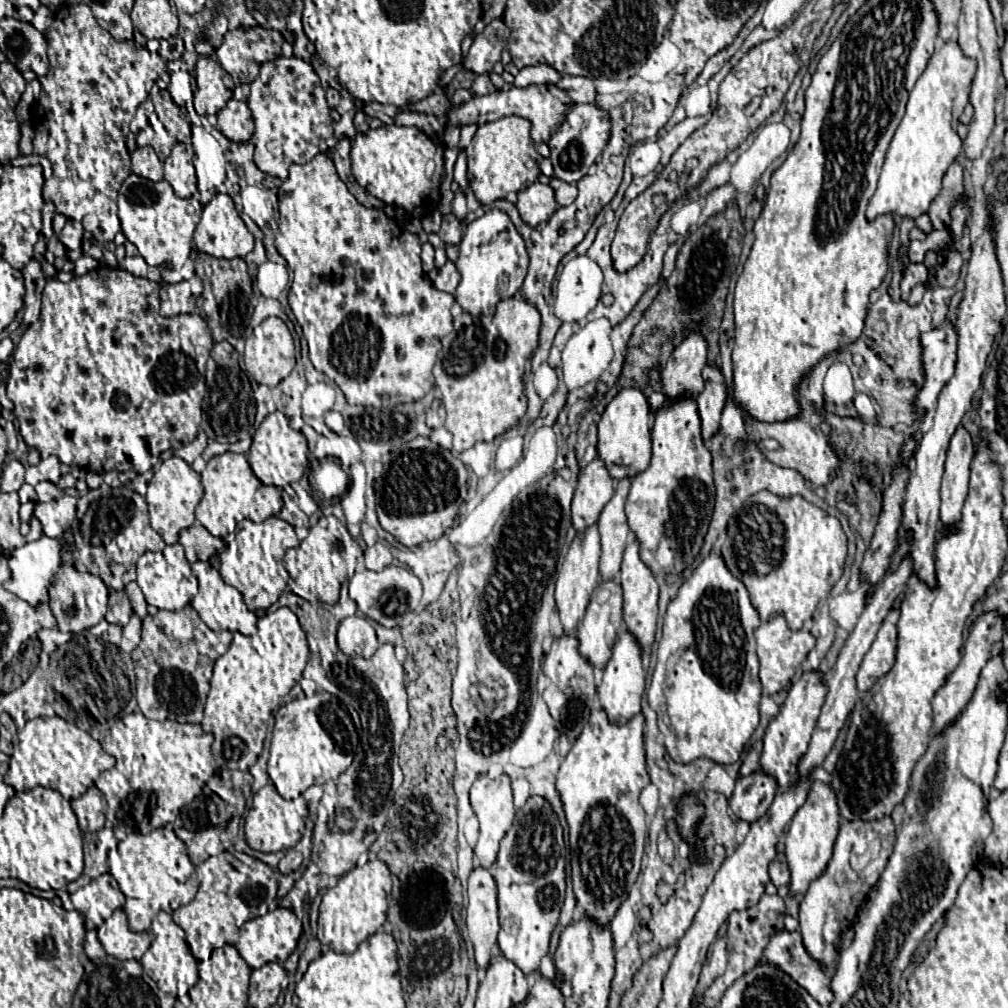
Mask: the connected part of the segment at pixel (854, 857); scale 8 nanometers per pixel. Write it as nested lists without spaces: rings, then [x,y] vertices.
[[[891,817],[881,821],[843,821],[839,837],[835,841],[833,859],[819,879],[809,885],[809,891],[801,899],[799,907],[799,931],[807,953],[823,967],[831,969],[839,951],[841,933],[853,925],[857,909],[865,901],[869,889],[877,883],[877,877],[883,873],[889,853],[893,853],[895,827]]]

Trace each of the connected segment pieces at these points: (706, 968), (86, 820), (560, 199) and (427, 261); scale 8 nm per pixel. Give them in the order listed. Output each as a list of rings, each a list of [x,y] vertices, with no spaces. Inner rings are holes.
[[[719,937],[711,947],[709,947],[709,955],[707,955],[707,963],[703,965],[701,977],[699,977],[699,987],[697,987],[697,997],[701,1001],[701,995],[705,991],[705,983],[711,983],[717,975],[723,973],[723,969],[727,967],[727,949],[725,949],[725,939]]]
[[[90,787],[84,795],[73,801],[73,809],[77,813],[79,828],[83,833],[97,832],[105,825],[103,813],[104,800],[101,792],[95,787]]]
[[[553,177],[549,185],[553,187],[555,199],[557,199],[557,203],[559,203],[561,207],[567,207],[567,205],[571,205],[571,203],[577,199],[577,187],[575,187],[575,185],[565,183],[565,181],[557,179],[557,177]]]
[[[427,242],[421,246],[422,267],[425,273],[430,272],[434,267],[434,247]]]

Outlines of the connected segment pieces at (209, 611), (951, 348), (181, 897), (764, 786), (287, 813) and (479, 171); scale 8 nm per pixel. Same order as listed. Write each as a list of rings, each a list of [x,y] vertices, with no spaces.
[[[197,561],[191,569],[193,569],[193,575],[199,581],[199,593],[193,597],[191,607],[199,613],[203,623],[211,631],[223,631],[225,629],[225,631],[239,631],[239,633],[243,633],[246,636],[255,635],[257,633],[258,618],[253,611],[247,609],[247,605],[243,601],[243,595],[235,587],[225,585],[225,581],[221,579],[219,571],[211,563]]]
[[[953,323],[941,325],[921,335],[925,387],[919,391],[917,409],[935,409],[937,397],[943,385],[953,377],[953,365],[957,361],[957,329]]]
[[[171,825],[153,829],[147,835],[127,835],[125,841],[119,841],[118,853],[108,853],[107,863],[108,873],[117,879],[125,896],[123,911],[127,913],[131,931],[151,929],[151,921],[159,911],[173,913],[177,907],[187,905],[198,891],[199,881],[195,875],[195,865],[189,861],[187,847],[173,833]]]
[[[757,771],[749,777],[737,779],[735,793],[729,799],[729,807],[733,809],[739,821],[755,823],[759,817],[767,813],[775,793],[777,793],[777,783],[773,781],[773,777]]]
[[[267,783],[253,797],[253,807],[245,817],[245,839],[255,851],[283,851],[295,847],[305,831],[305,820],[308,815],[307,802],[302,795],[295,799],[283,799],[273,783]]]
[[[503,117],[499,121],[479,125],[467,155],[467,177],[469,187],[483,205],[503,199],[509,191],[523,191],[537,181],[541,173],[539,153],[535,151],[529,131],[531,123],[523,117]]]

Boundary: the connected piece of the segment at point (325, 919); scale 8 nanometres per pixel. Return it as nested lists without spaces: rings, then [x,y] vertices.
[[[371,859],[367,861],[365,867],[351,869],[337,881],[333,889],[329,889],[323,895],[319,907],[317,939],[337,953],[353,953],[361,941],[365,941],[385,923],[389,893],[391,893],[391,873],[383,861]]]

